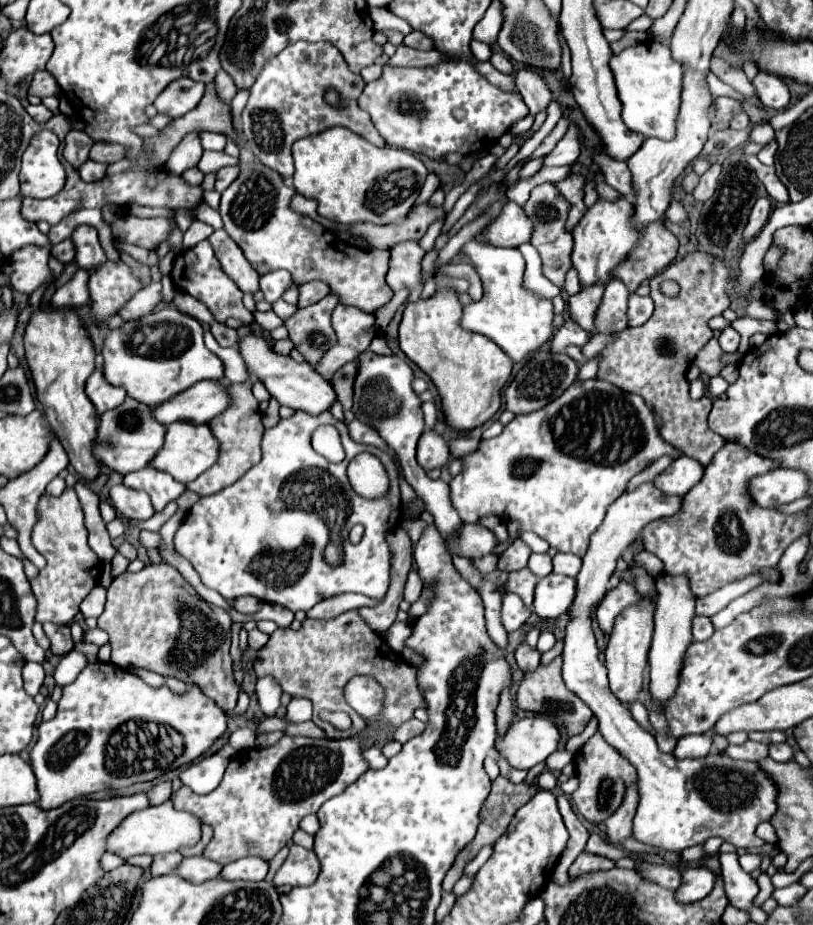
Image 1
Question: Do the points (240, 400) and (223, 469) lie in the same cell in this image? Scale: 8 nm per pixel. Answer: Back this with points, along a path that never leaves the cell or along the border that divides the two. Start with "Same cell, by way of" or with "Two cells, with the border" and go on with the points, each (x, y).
Same cell, by way of (243, 423)

